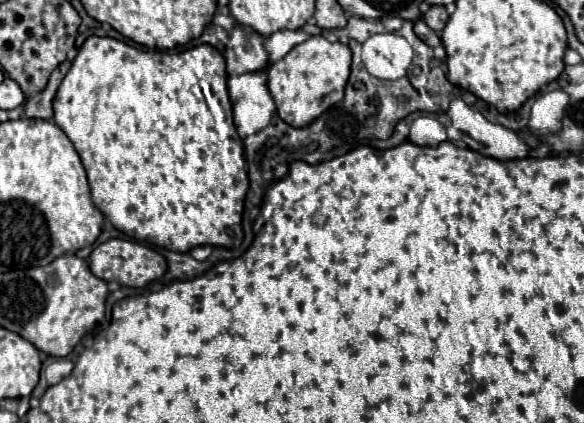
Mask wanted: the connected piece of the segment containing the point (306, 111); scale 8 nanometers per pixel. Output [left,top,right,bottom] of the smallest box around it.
[268,35,352,127]

